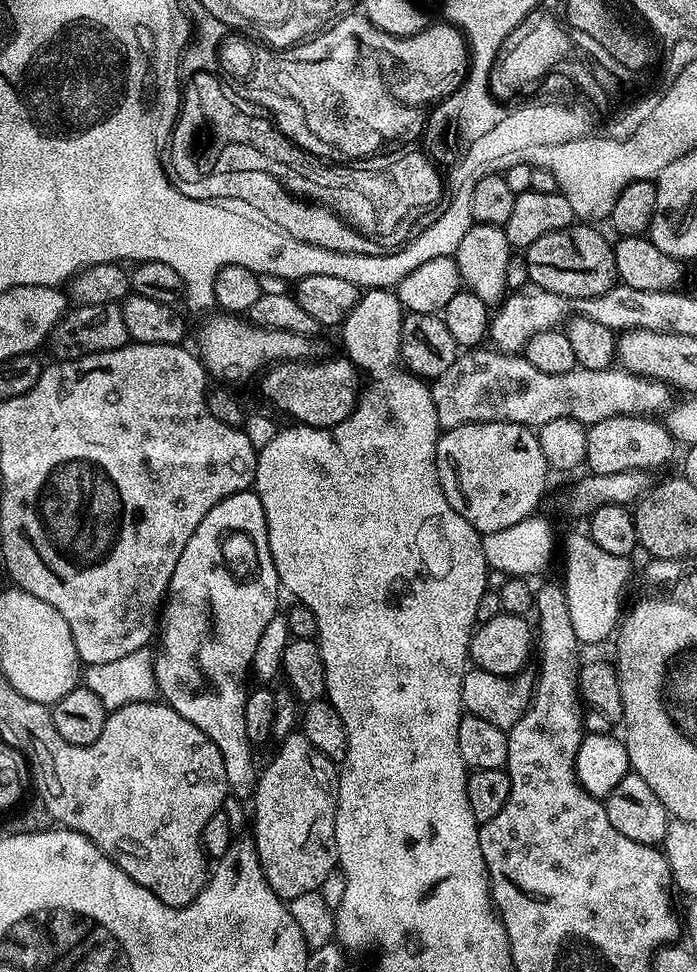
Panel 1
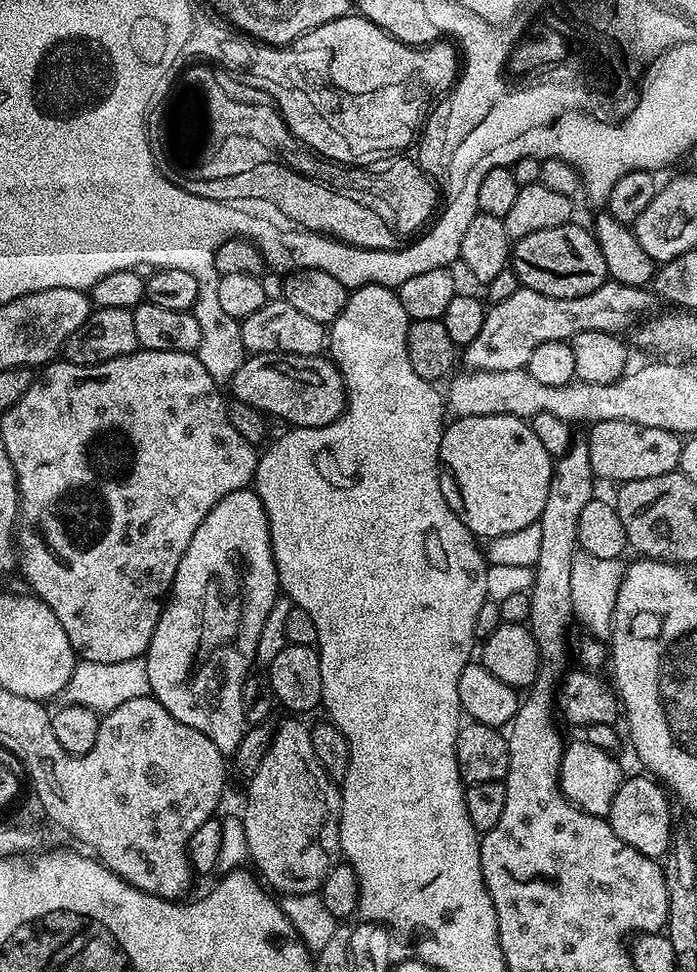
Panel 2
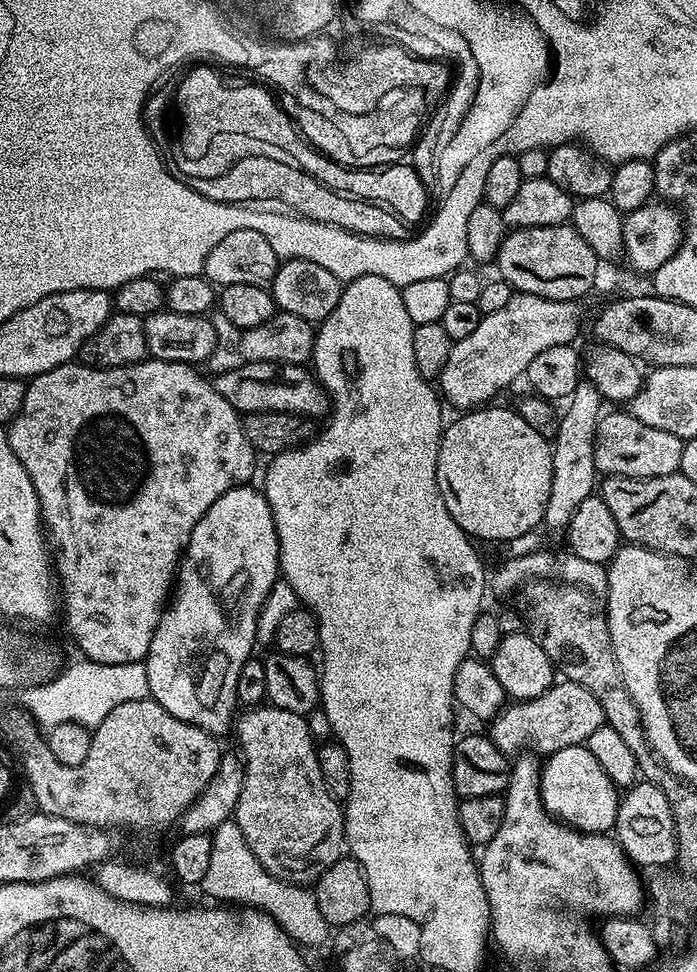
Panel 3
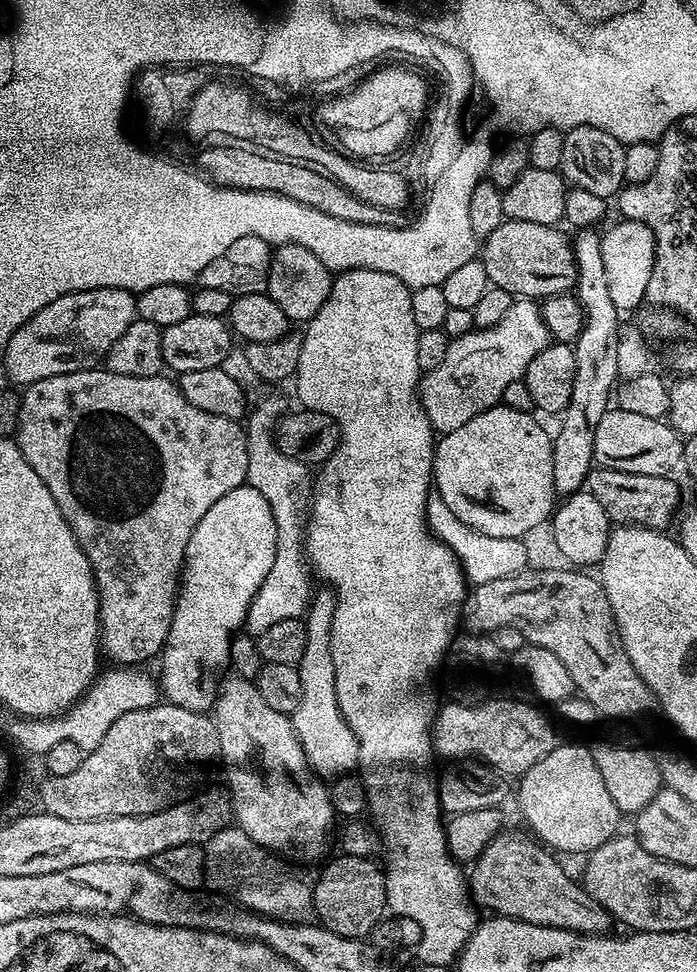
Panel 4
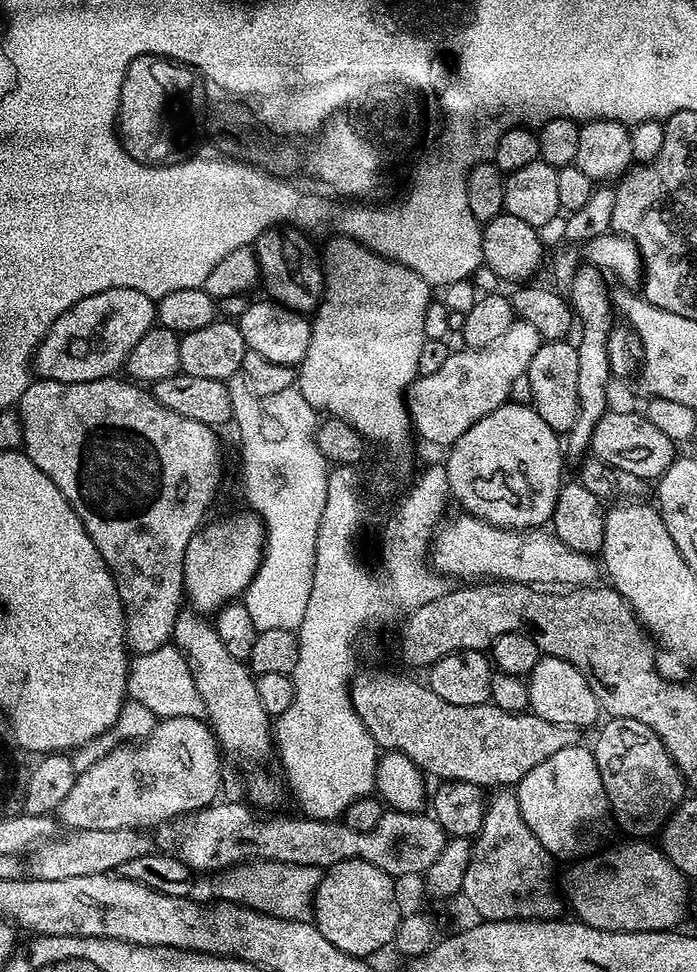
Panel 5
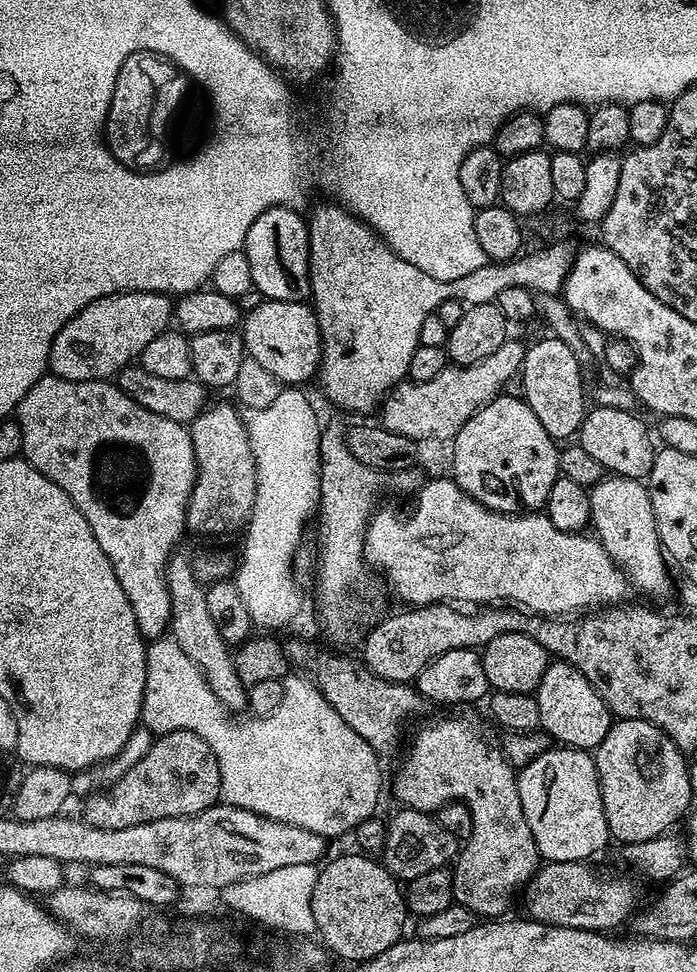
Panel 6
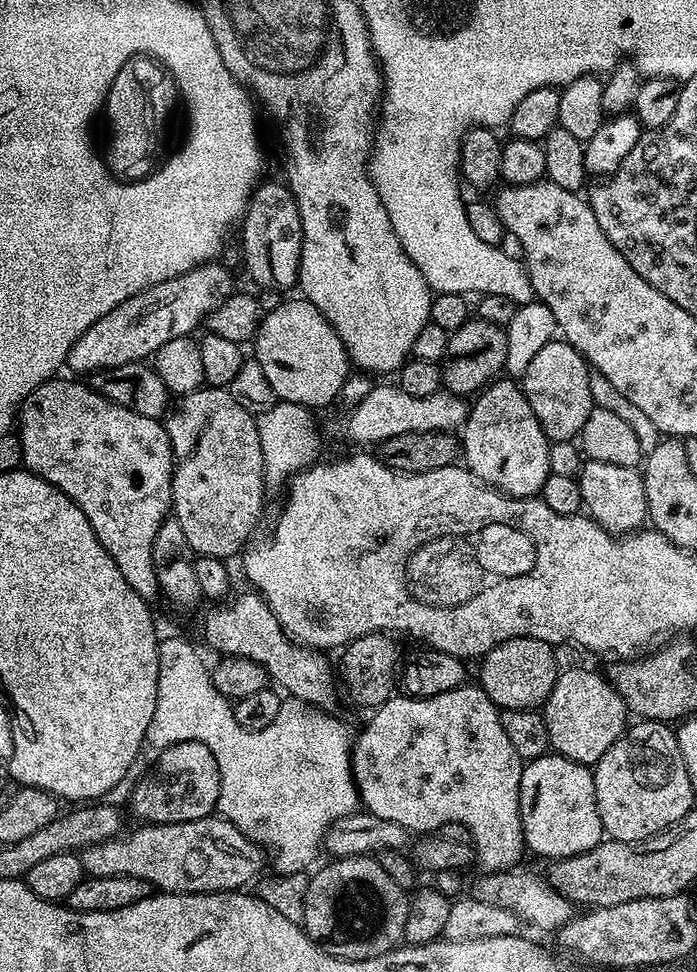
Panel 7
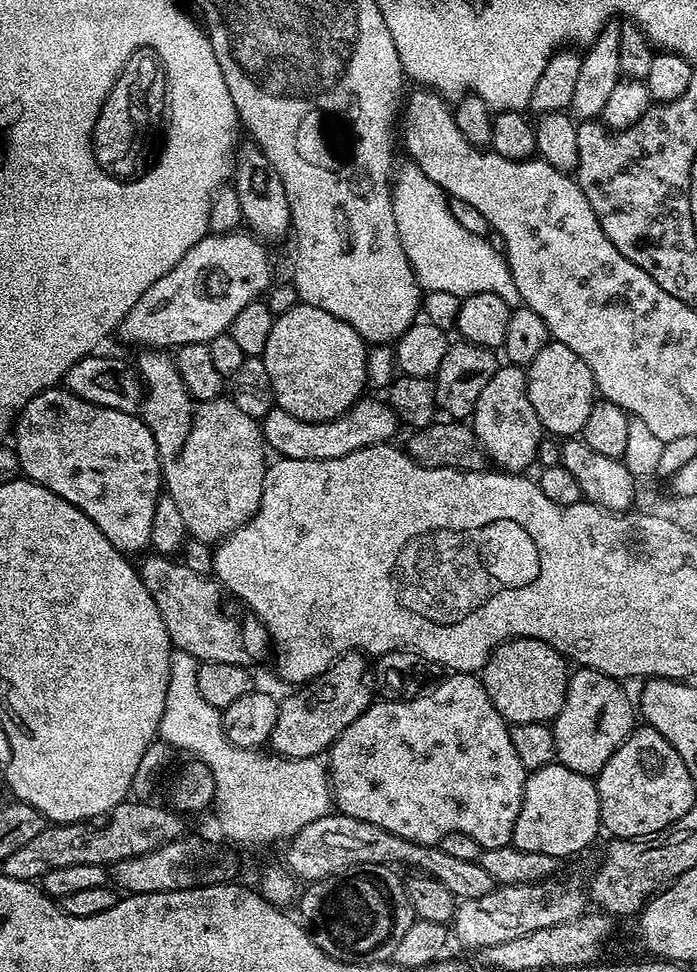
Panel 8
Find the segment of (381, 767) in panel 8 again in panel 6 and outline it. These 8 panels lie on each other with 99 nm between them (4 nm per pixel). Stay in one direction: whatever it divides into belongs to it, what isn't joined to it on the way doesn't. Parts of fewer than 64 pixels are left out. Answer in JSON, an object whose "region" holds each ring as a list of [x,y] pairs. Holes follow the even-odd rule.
{"region":[[[448,716],[445,720],[436,720],[433,724],[428,724],[425,728],[420,728],[416,732],[416,737],[412,740],[412,745],[408,748],[408,753],[404,756],[404,761],[396,768],[396,777],[392,780],[392,792],[401,801],[399,802],[403,807],[413,808],[419,812],[426,812],[429,814],[435,813],[437,808],[444,804],[453,802],[460,802],[468,805],[470,814],[472,815],[472,832],[468,839],[463,841],[462,847],[454,861],[454,867],[451,869],[452,873],[452,899],[455,903],[460,904],[464,908],[472,911],[473,917],[476,918],[500,918],[505,915],[504,912],[512,904],[512,899],[516,896],[516,891],[523,889],[525,885],[531,881],[532,877],[536,875],[536,869],[541,867],[542,857],[538,846],[534,842],[534,834],[530,830],[530,826],[526,826],[526,814],[522,814],[522,802],[518,798],[518,786],[516,785],[516,777],[518,775],[517,769],[508,763],[504,757],[503,751],[499,747],[496,748],[483,736],[482,733],[476,732],[476,728],[464,716]]]}

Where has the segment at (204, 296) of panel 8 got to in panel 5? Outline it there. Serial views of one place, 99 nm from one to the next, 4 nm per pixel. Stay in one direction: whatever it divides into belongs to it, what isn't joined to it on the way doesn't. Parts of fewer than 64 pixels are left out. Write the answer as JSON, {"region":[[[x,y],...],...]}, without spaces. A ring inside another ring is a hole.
{"region":[[[111,288],[76,300],[50,326],[36,348],[30,364],[42,380],[58,382],[90,382],[101,380],[125,367],[130,350],[138,338],[157,323],[156,300],[142,290]]]}

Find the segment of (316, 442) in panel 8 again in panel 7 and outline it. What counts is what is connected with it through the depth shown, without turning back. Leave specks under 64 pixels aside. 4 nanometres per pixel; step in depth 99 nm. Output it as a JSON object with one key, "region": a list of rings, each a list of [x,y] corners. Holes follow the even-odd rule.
{"region":[[[377,383],[362,398],[362,402],[351,405],[347,409],[348,421],[344,428],[356,446],[379,446],[386,438],[398,438],[398,434],[407,432],[452,432],[459,429],[468,419],[469,405],[463,395],[456,395],[441,390],[424,398],[414,398],[414,394],[406,394],[395,383]]]}

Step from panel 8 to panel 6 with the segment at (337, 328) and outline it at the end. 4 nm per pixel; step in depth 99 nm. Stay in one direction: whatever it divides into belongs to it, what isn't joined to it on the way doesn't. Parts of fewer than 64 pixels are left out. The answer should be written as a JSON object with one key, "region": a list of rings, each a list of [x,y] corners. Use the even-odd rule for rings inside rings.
{"region":[[[264,299],[262,306],[243,313],[244,350],[284,386],[304,386],[320,366],[320,327],[311,303]]]}

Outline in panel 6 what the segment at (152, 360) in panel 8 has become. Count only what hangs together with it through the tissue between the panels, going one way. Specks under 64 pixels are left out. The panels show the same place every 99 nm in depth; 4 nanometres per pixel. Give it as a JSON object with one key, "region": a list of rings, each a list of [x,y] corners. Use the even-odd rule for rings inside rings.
{"region":[[[235,403],[214,404],[205,407],[190,425],[197,474],[188,499],[187,527],[204,536],[220,536],[235,528],[243,529],[254,506],[256,489],[254,454],[250,450],[244,417]]]}

